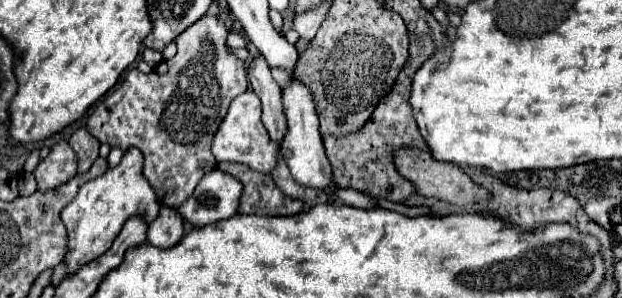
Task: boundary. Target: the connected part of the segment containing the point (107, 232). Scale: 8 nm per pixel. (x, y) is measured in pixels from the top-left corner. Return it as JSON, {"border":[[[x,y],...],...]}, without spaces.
{"border":[[[130,146],[118,166],[110,168],[100,178],[86,182],[86,186],[82,186],[82,190],[78,192],[78,198],[74,198],[70,206],[66,206],[66,210],[62,212],[62,220],[70,230],[70,240],[66,250],[68,274],[78,270],[82,264],[88,264],[90,260],[102,256],[112,246],[114,238],[120,234],[128,218],[144,216],[148,224],[156,218],[160,202],[142,174],[142,164],[144,164],[144,154],[138,148]]]}

